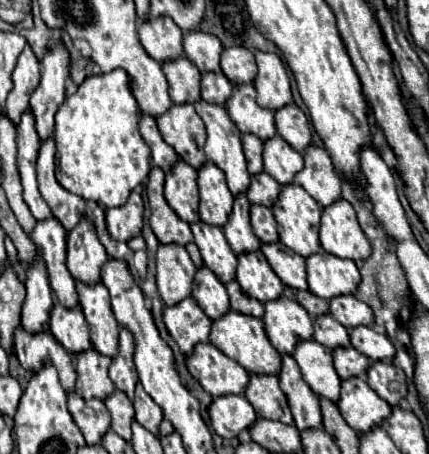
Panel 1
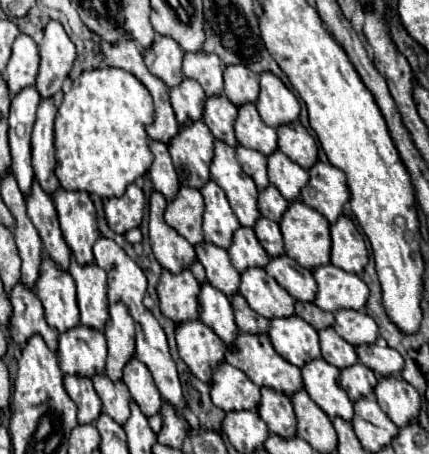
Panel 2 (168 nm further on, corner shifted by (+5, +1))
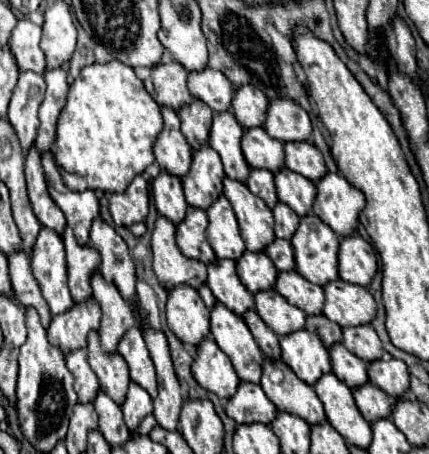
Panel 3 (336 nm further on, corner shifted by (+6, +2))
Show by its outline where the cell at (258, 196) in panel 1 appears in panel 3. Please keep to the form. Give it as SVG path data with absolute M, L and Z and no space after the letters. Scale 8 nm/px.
M277 203L273 207L273 217L275 217L275 235L281 237L281 239L289 239L295 229L297 229L297 221L299 221L299 215L293 213L293 209L289 209L289 205L285 203Z

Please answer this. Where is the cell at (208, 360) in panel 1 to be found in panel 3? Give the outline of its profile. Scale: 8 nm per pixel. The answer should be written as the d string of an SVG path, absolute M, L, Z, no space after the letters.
M241 381L235 395L227 399L225 413L235 419L237 423L249 423L249 421L261 421L269 425L273 421L277 407L267 399L263 389L255 383Z

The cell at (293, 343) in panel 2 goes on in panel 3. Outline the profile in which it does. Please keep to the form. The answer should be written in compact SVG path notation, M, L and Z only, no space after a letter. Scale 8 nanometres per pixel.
M305 329L293 331L279 339L281 345L281 359L301 377L305 383L313 385L321 373L331 371L331 361L327 347L323 341Z

